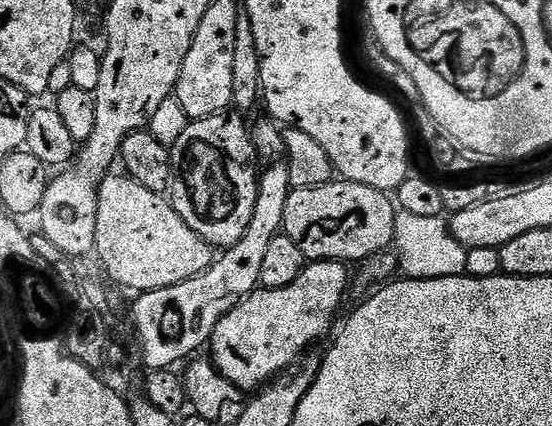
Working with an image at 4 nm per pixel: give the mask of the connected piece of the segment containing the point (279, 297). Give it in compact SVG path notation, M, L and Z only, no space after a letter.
M313 261L303 268L295 281L291 281L291 285L270 291L258 289L242 299L239 305L235 305L235 309L221 318L219 325L215 325L213 330L211 362L217 372L245 393L276 380L273 378L280 371L287 370L308 349L309 343L315 342L332 325L333 314L336 313L337 306L345 295L345 286L349 283L349 275L345 271L348 271L346 264L340 261Z

